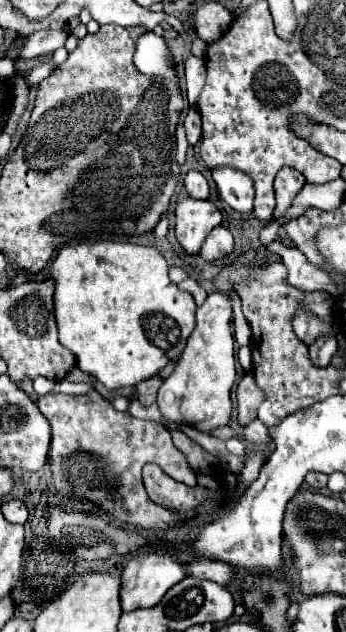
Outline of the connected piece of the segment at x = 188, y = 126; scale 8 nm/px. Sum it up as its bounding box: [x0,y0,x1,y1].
[185,107,201,145]

